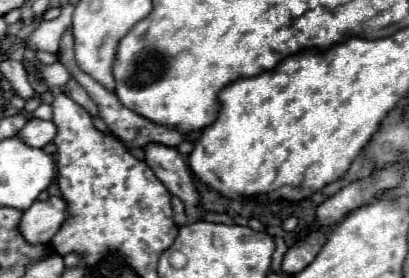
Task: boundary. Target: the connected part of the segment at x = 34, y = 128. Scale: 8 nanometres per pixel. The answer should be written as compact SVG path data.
M30 119L26 123L26 127L18 133L28 145L32 147L44 147L46 143L50 143L56 135L56 125L52 121L42 121L42 119Z

